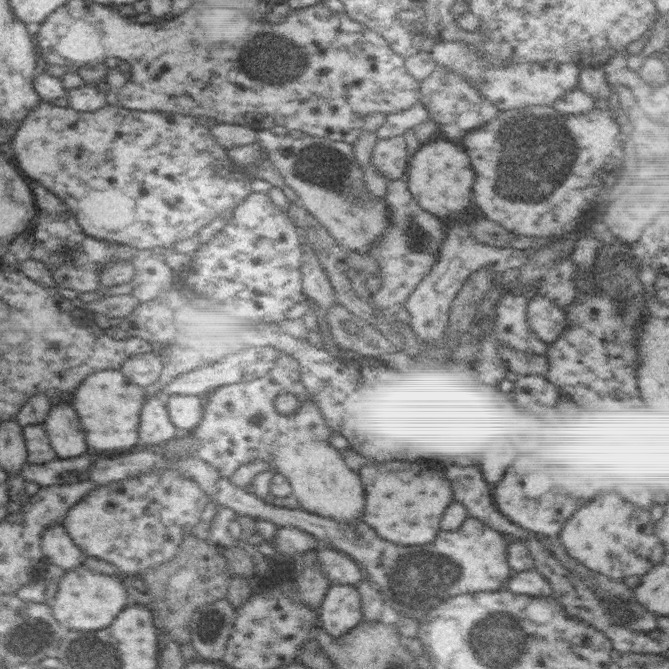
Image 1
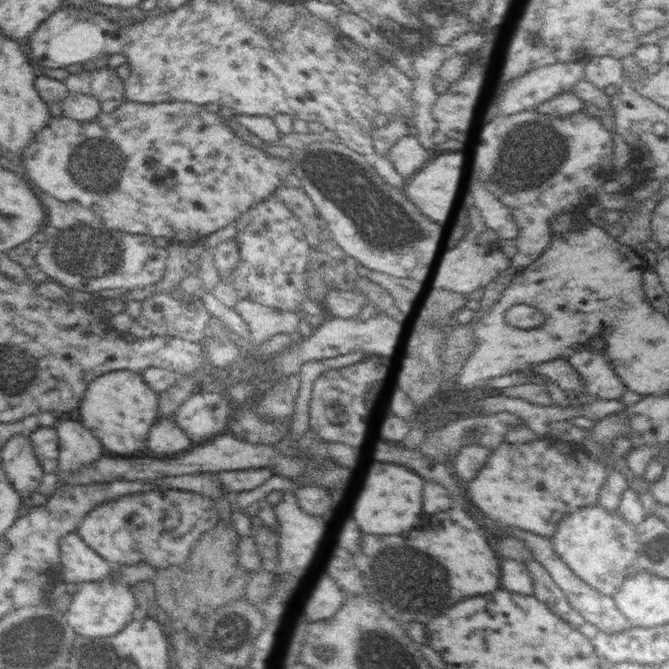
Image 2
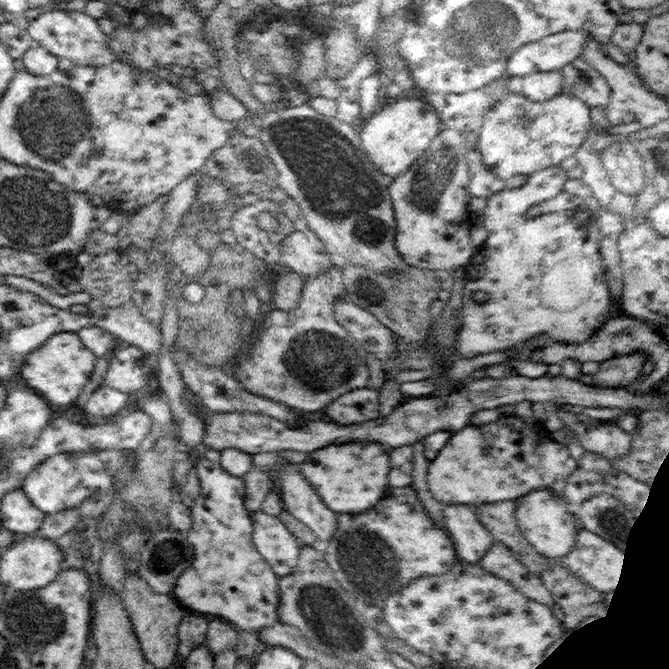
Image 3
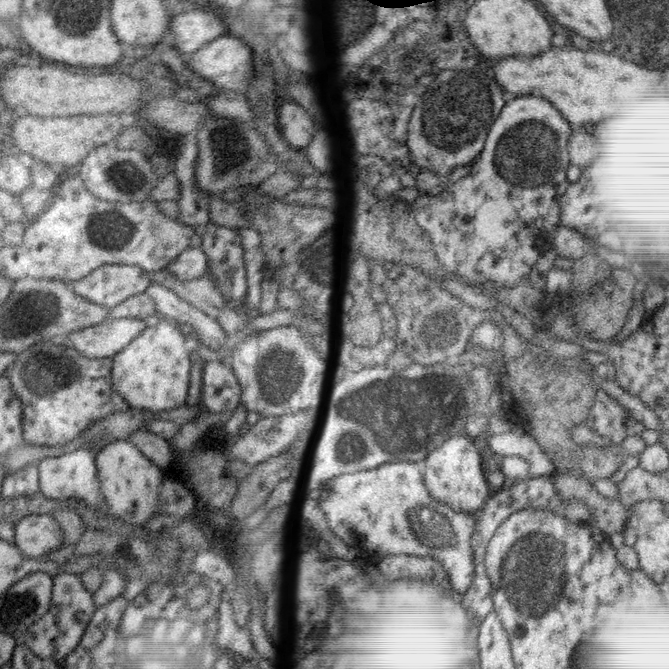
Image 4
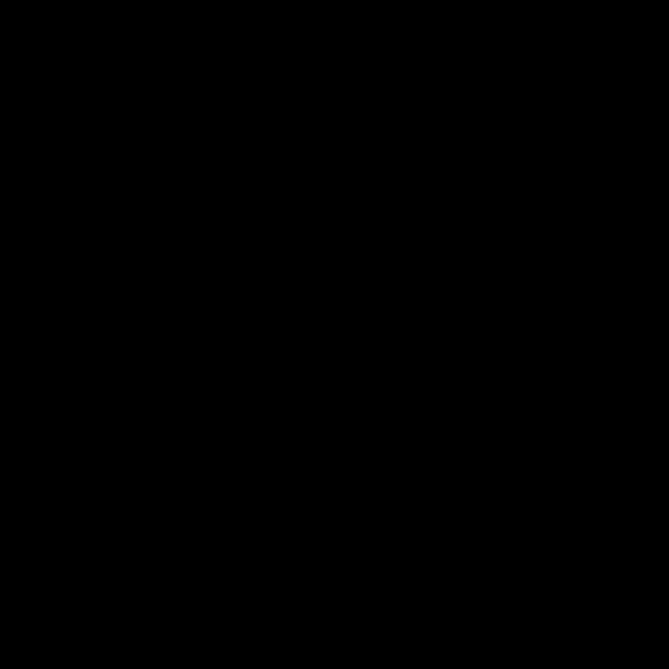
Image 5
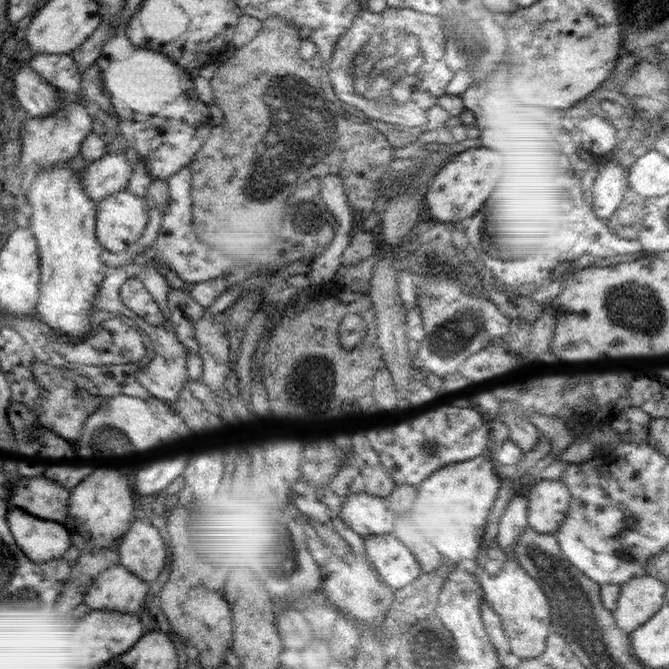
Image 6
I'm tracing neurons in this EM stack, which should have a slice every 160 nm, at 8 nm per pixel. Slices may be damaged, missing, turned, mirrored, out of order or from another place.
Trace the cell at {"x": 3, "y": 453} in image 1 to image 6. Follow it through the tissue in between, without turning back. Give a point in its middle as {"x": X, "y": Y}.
{"x": 39, "y": 496}

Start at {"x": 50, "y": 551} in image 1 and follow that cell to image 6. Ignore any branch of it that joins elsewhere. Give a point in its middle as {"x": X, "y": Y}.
{"x": 116, "y": 590}

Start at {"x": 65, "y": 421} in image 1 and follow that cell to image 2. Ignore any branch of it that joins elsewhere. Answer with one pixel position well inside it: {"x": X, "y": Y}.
{"x": 78, "y": 447}

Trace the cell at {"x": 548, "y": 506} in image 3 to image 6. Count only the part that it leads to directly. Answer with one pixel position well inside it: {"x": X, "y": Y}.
{"x": 638, "y": 601}

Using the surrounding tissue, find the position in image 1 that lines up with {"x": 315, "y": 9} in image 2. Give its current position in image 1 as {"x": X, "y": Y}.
{"x": 310, "y": 13}

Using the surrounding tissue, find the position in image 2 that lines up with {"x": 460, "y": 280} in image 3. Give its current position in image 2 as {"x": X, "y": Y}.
{"x": 496, "y": 300}

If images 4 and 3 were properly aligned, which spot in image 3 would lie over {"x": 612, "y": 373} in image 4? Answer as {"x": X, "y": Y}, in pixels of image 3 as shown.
{"x": 258, "y": 4}

